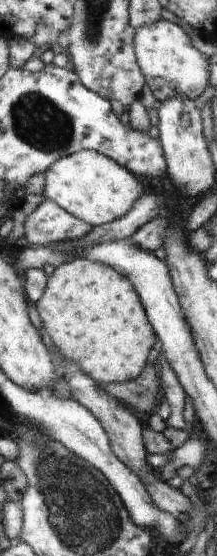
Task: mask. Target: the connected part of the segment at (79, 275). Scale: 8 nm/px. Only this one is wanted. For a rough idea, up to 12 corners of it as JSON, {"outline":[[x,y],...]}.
{"outline":[[77,257],[35,305],[99,385],[139,377],[158,339],[130,279]]}

